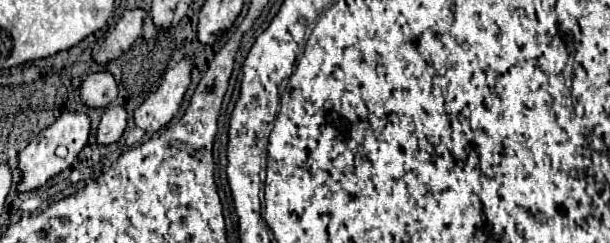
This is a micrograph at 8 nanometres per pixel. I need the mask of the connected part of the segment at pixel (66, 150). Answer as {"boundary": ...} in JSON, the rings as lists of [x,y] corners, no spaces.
{"boundary":[[[63,112],[49,128],[39,132],[37,138],[23,152],[19,152],[19,168],[23,170],[23,180],[17,188],[21,192],[35,190],[35,188],[43,186],[51,176],[65,170],[75,160],[75,156],[81,152],[81,148],[87,144],[89,130],[91,130],[91,120],[87,114]]]}

